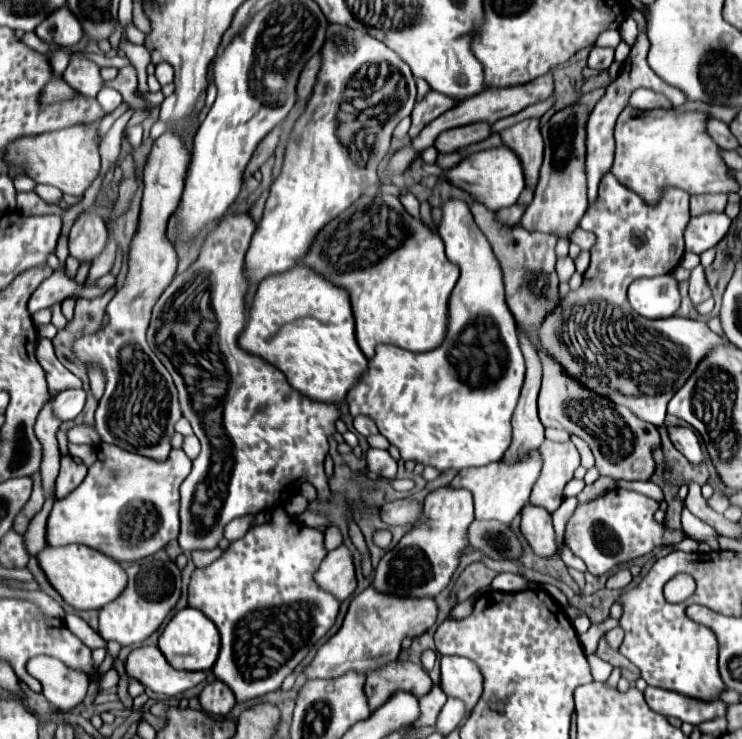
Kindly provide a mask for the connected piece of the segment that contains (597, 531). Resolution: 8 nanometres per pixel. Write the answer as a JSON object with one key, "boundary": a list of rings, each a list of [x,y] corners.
{"boundary":[[[616,488],[606,492],[604,496],[590,500],[586,504],[578,504],[574,516],[566,524],[564,542],[570,550],[584,560],[590,574],[602,576],[616,568],[618,564],[630,562],[652,552],[656,546],[672,546],[682,542],[686,532],[672,530],[666,524],[654,520],[654,512],[658,510],[658,502],[624,488]]]}

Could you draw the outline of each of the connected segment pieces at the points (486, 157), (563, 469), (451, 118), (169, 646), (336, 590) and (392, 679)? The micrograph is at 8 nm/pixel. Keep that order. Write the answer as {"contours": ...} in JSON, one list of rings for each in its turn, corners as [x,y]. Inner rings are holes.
{"contours":[[[[506,146],[480,150],[480,152],[474,152],[470,156],[462,158],[460,164],[456,164],[454,168],[444,172],[444,178],[452,186],[458,186],[464,192],[468,192],[480,204],[486,204],[486,208],[490,208],[492,212],[498,212],[498,210],[502,210],[506,206],[516,204],[520,192],[524,190],[522,164],[520,164],[518,156],[514,152],[510,152],[510,148],[506,148]]],[[[544,440],[542,446],[540,446],[540,452],[542,452],[542,458],[544,458],[544,466],[542,466],[538,482],[532,488],[530,502],[538,504],[542,508],[548,508],[548,512],[554,512],[562,504],[562,500],[564,500],[562,492],[564,492],[566,482],[572,480],[574,470],[580,466],[580,454],[578,454],[578,450],[576,450],[576,446],[572,442],[558,444],[558,442],[552,442],[552,440]]],[[[552,72],[540,76],[538,80],[530,80],[530,84],[520,84],[520,86],[516,86],[516,88],[490,88],[490,90],[484,90],[482,94],[464,100],[462,104],[450,108],[446,114],[442,114],[442,116],[438,116],[436,120],[432,120],[432,122],[412,140],[412,144],[410,144],[408,148],[402,148],[402,150],[398,150],[398,152],[392,156],[390,166],[388,166],[388,174],[400,174],[400,172],[404,172],[404,170],[410,166],[410,162],[412,162],[426,146],[432,146],[434,140],[438,138],[438,134],[444,132],[444,130],[458,128],[458,126],[466,126],[466,124],[474,124],[474,122],[494,124],[494,122],[500,120],[500,118],[514,115],[524,108],[536,104],[536,102],[548,100],[548,98],[552,96],[552,92],[554,92]]],[[[184,608],[180,610],[164,628],[158,640],[158,648],[164,658],[180,670],[210,670],[216,662],[220,650],[220,634],[210,618],[206,618],[200,610]]],[[[344,544],[328,552],[314,578],[326,592],[332,592],[338,600],[346,600],[356,590],[352,552]]],[[[394,660],[394,664],[386,664],[386,668],[370,672],[370,676],[366,678],[366,696],[372,710],[382,706],[396,690],[408,690],[420,698],[430,688],[432,680],[428,672],[420,664],[408,660]]]]}

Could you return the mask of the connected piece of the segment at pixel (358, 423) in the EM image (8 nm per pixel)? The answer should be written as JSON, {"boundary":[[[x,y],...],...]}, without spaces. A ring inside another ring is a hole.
{"boundary":[[[356,416],[356,418],[354,418],[354,428],[356,428],[362,436],[378,434],[378,428],[376,428],[374,420],[370,420],[370,416]]]}

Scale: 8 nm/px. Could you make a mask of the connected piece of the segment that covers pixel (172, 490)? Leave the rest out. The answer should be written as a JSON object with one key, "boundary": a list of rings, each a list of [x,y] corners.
{"boundary":[[[102,442],[98,446],[98,458],[88,468],[88,476],[84,478],[84,482],[66,498],[54,502],[54,508],[48,516],[48,526],[46,526],[46,544],[48,546],[84,544],[120,562],[140,560],[158,552],[168,542],[178,538],[178,528],[180,528],[178,488],[184,482],[184,478],[190,474],[190,468],[192,468],[192,462],[184,454],[184,450],[172,450],[166,462],[154,462],[150,458],[126,452],[114,444]]]}

